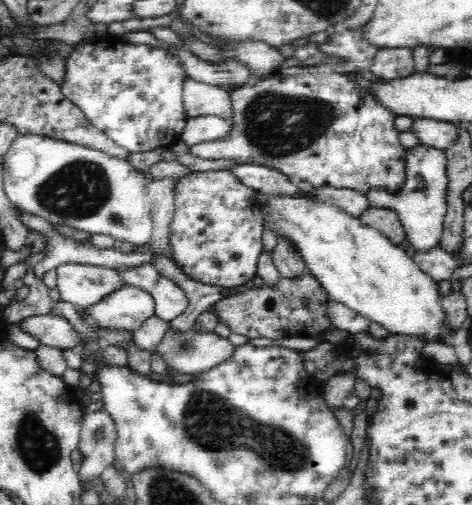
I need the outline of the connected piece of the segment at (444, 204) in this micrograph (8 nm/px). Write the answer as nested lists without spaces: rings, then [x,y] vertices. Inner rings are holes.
[[[419,144],[406,151],[406,182],[395,195],[383,193],[379,188],[368,193],[371,208],[385,208],[397,212],[405,237],[416,252],[438,248],[445,233],[445,216],[448,214],[448,157],[444,150]]]

